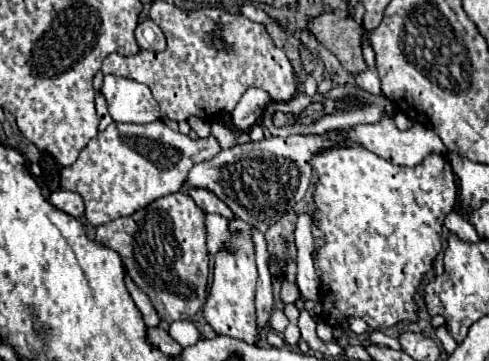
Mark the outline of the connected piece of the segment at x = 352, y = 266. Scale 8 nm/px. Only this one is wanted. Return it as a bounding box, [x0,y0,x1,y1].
[312,146,456,336]

